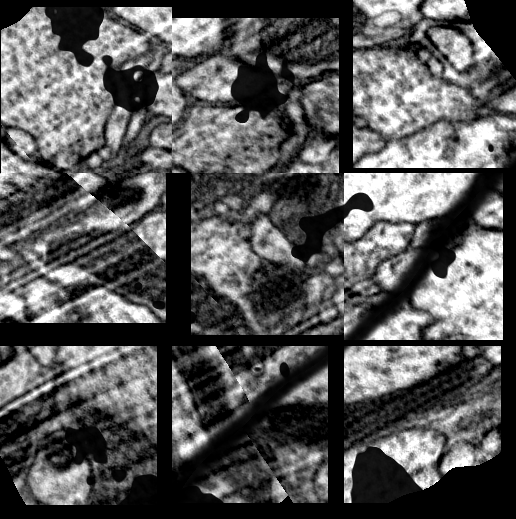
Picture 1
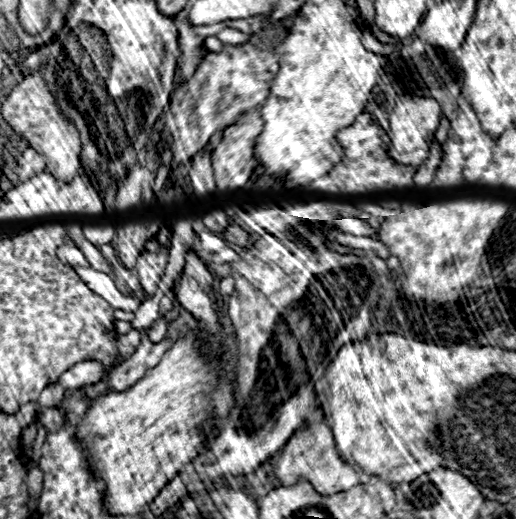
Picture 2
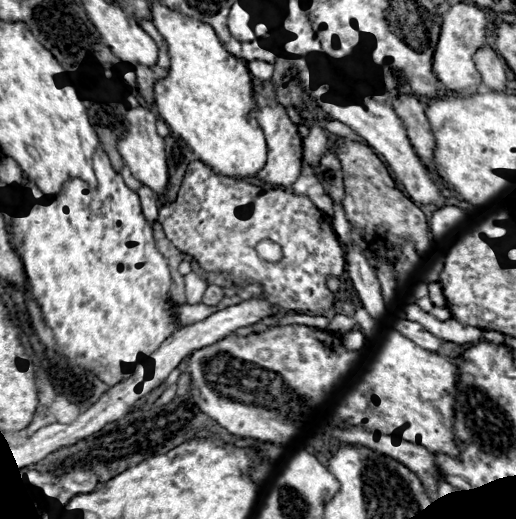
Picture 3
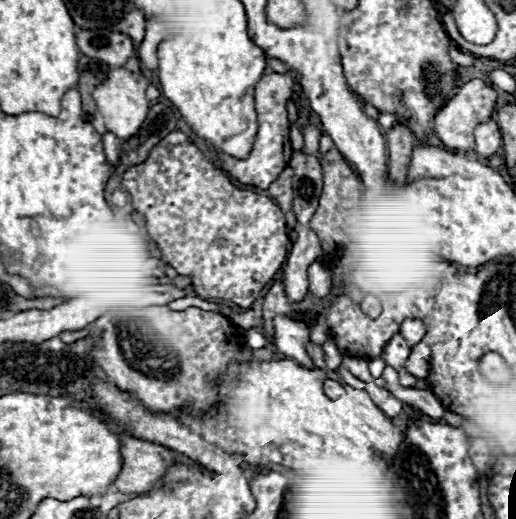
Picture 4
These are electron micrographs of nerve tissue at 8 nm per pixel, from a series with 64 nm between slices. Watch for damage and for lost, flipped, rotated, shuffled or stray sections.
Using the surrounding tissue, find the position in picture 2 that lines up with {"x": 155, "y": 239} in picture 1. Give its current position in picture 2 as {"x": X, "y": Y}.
{"x": 252, "y": 316}

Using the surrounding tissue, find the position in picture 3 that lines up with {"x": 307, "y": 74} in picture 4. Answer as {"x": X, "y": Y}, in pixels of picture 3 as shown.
{"x": 289, "y": 69}

